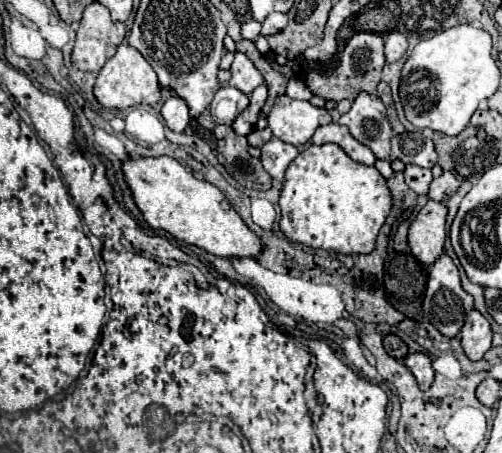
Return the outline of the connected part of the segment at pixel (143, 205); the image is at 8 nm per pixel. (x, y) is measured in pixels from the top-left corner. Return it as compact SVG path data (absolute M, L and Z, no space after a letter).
M170 156L128 158L122 160L122 172L136 206L152 228L162 228L174 238L222 258L254 258L262 250L258 236L250 232L226 196L214 184L194 178L194 174L178 160Z

